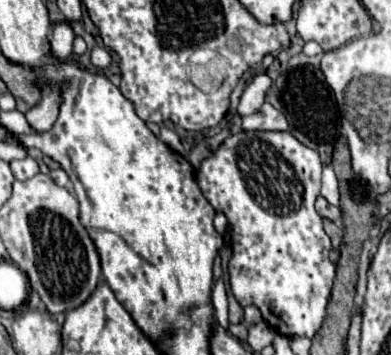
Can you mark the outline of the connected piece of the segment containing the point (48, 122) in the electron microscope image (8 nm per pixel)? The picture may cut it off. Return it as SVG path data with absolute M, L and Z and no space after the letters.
M54 87L46 95L42 95L42 99L34 107L26 111L26 119L36 133L44 133L52 129L58 117L58 103L60 103L60 95L58 89Z

